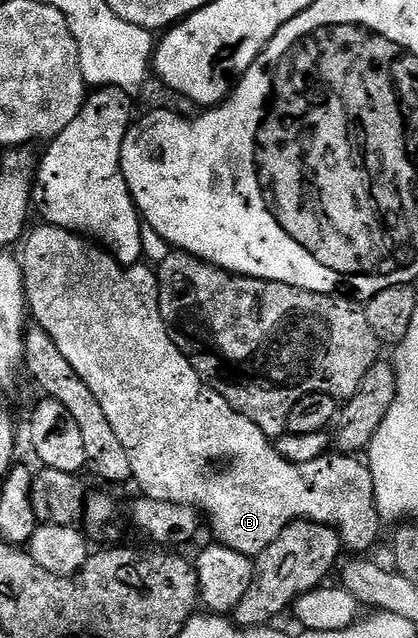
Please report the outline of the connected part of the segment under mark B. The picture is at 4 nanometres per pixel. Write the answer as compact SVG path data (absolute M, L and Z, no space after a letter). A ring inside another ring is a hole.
M41 223L39 227L36 229L33 227L23 237L22 249L24 248L24 253L19 253L18 256L24 270L24 298L27 311L30 313L31 319L32 316L36 319L33 321L38 327L46 330L46 334L50 334L50 338L54 338L54 346L58 346L58 350L62 350L62 358L66 358L66 362L70 362L70 366L74 366L74 374L78 374L78 378L82 378L82 382L86 382L90 394L94 394L94 398L98 398L98 406L102 406L102 411L106 413L106 419L110 421L110 426L114 426L114 434L118 434L118 442L122 442L122 447L126 450L126 458L130 458L132 480L144 491L141 493L147 499L189 504L191 508L195 508L200 513L206 521L207 527L208 524L212 527L211 539L215 543L226 546L230 550L238 550L238 554L246 554L253 558L264 552L266 546L270 546L270 542L274 542L274 538L278 538L278 534L282 534L284 527L293 524L296 520L313 520L315 524L325 524L327 528L337 529L340 533L341 545L347 551L349 548L352 551L349 553L352 554L367 553L364 552L367 548L375 546L376 539L380 536L382 521L376 509L372 475L363 459L352 454L335 454L336 456L325 454L314 458L314 462L292 464L286 458L282 458L269 436L262 434L262 430L258 430L258 426L254 426L254 422L250 422L250 418L235 412L230 406L230 402L226 402L226 398L222 398L222 394L218 394L214 389L208 387L204 379L196 373L194 366L190 366L190 362L182 354L182 350L178 350L178 346L174 346L174 342L162 322L160 303L158 302L160 287L156 281L155 271L151 267L148 269L144 268L145 266L125 266L109 256L103 248L89 242L83 236L77 236L75 232L55 228L53 224ZM215 460L228 460L228 465L221 472L215 472L208 465L214 463Z

